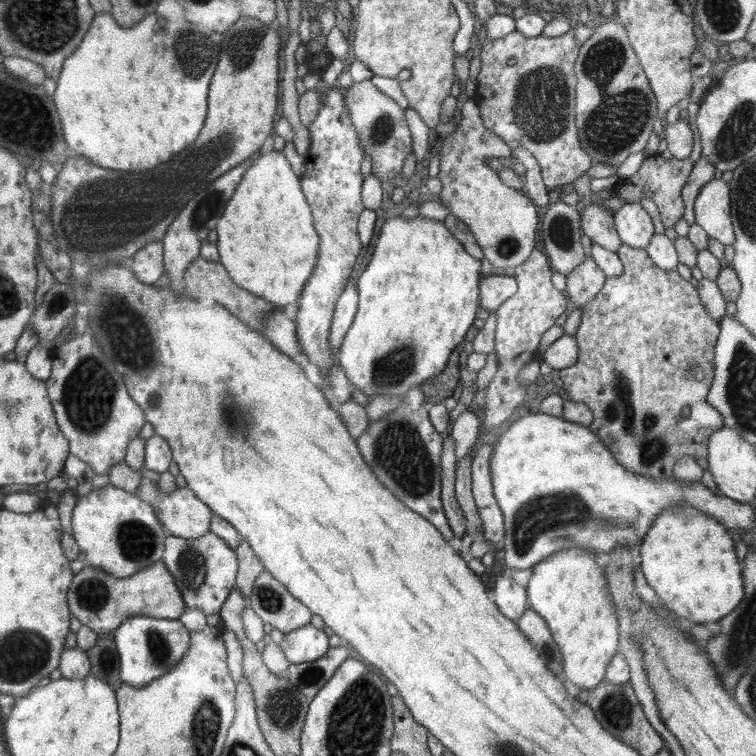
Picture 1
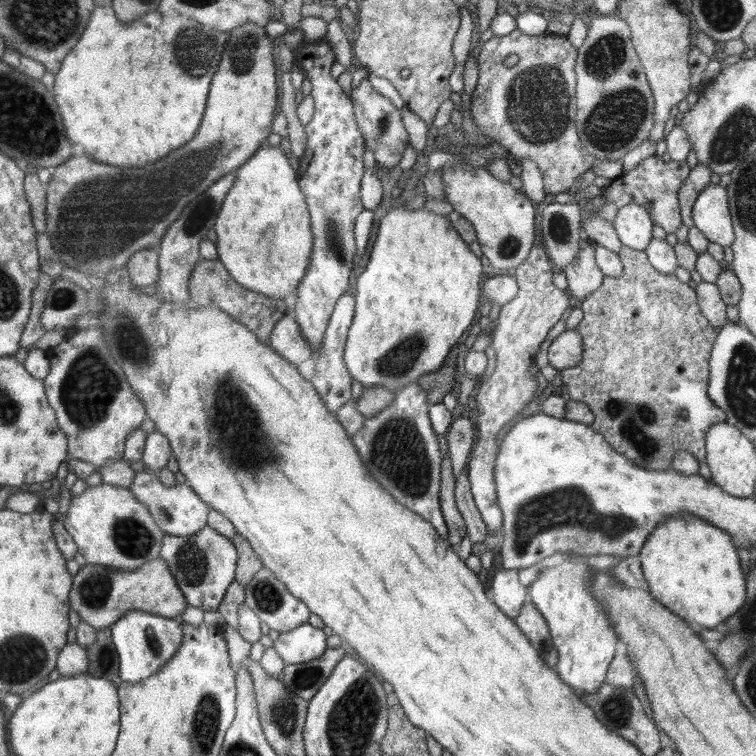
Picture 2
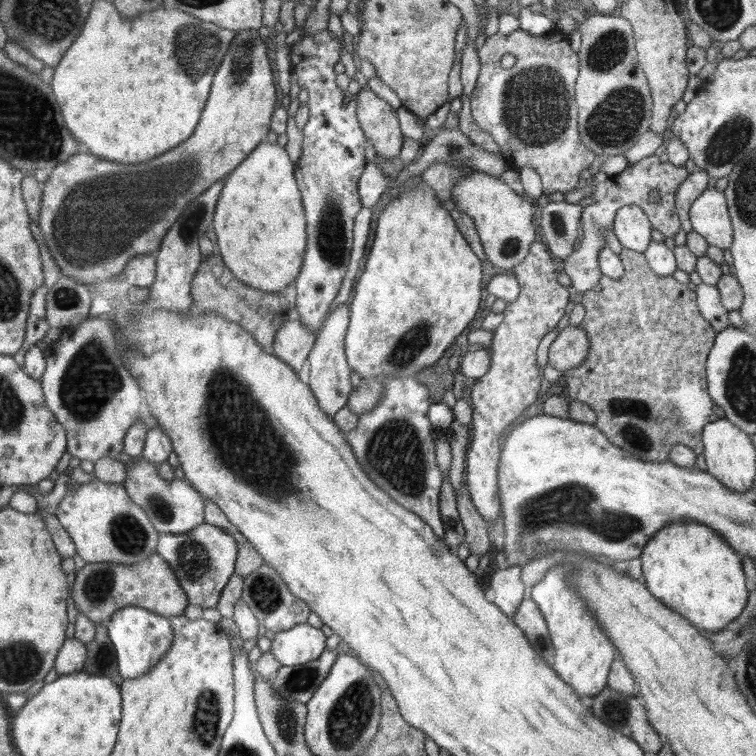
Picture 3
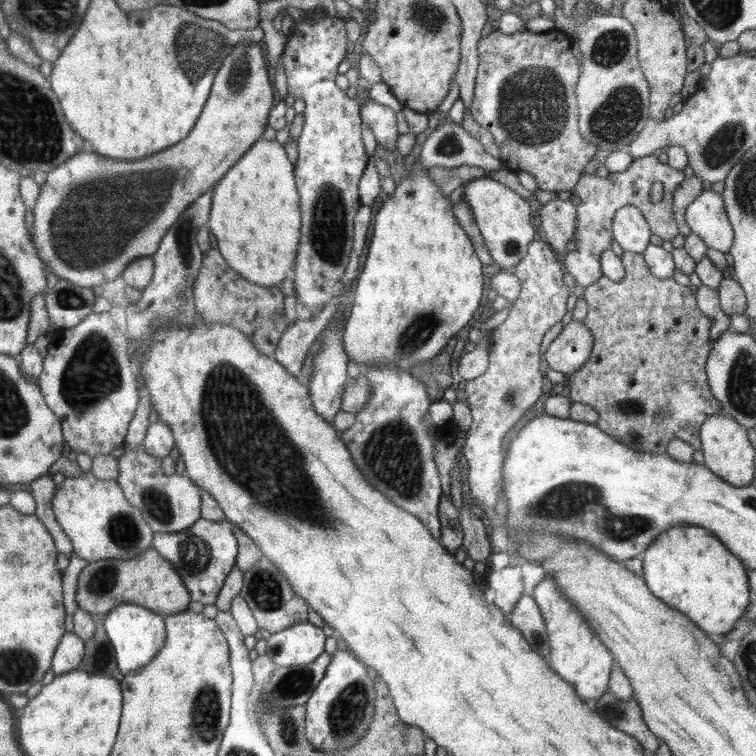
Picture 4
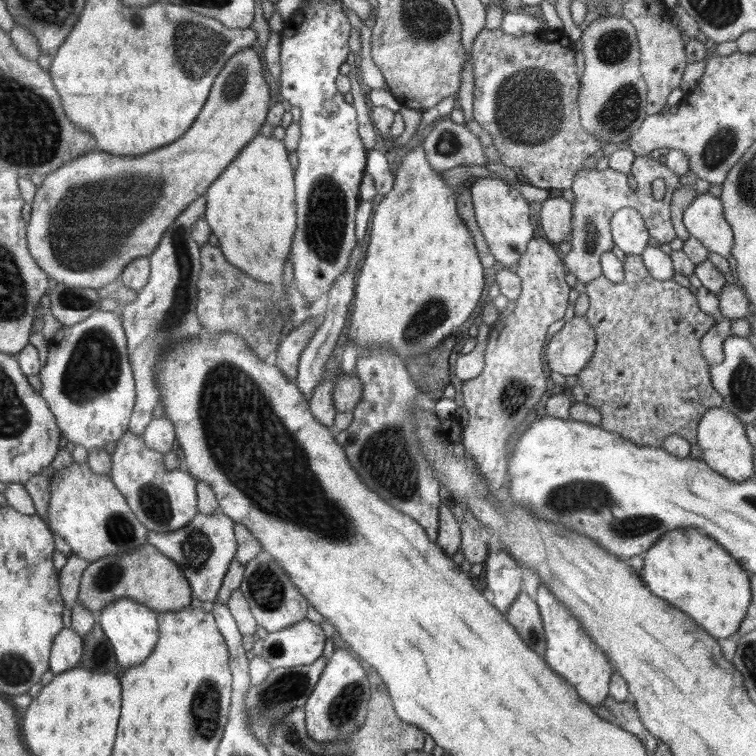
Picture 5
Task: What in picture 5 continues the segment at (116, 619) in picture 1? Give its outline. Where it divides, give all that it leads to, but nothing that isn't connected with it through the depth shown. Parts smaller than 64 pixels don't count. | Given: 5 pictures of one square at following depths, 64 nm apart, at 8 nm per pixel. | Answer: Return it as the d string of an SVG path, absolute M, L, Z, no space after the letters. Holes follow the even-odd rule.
M146 542L124 555L108 555L95 560L84 570L77 600L92 610L104 609L118 599L132 599L156 612L177 611L188 607L192 589L182 568L155 546Z

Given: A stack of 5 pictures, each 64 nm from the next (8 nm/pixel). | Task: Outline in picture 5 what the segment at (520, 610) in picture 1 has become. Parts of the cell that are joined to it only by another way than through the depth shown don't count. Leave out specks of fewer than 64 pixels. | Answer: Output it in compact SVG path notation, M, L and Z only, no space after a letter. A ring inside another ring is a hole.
M500 568L486 571L487 589L494 594L492 604L504 615L522 588L519 568Z

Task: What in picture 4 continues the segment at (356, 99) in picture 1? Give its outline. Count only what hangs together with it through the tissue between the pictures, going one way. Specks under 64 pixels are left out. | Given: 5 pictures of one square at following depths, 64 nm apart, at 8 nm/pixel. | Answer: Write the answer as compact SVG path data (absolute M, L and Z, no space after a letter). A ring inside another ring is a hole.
M370 96L359 108L361 122L372 129L376 143L394 150L398 139L396 112L382 104L376 104L376 100Z

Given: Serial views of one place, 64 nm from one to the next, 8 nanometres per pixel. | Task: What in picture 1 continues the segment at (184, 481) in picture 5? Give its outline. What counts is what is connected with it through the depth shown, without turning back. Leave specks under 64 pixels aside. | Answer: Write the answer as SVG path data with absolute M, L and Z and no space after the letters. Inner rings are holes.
M141 477L140 485L138 485L137 495L148 502L156 514L160 524L170 535L180 538L198 538L210 531L210 523L212 520L212 511L206 506L188 487L174 489L170 493L164 493L158 483L147 477Z

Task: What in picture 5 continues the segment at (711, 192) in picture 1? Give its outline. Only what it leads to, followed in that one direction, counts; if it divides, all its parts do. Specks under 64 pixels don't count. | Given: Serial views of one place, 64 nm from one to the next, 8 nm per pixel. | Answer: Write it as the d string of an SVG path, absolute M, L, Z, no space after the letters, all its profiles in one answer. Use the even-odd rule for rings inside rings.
M709 192L696 195L684 211L683 222L688 234L698 238L706 250L730 258L734 244L733 230L718 197Z

